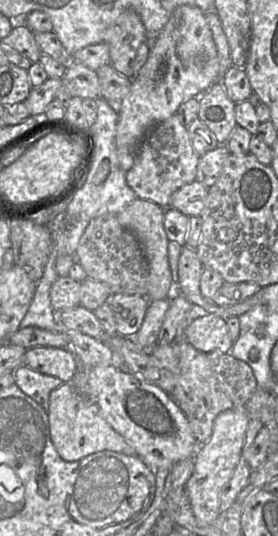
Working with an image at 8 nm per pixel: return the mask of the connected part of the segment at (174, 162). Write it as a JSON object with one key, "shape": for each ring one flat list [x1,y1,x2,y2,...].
{"shape":[[174,114,155,124,146,133,137,149,133,166,126,172,126,182,137,198,150,200,167,208,175,191,196,180,199,158,193,149,186,126]]}

